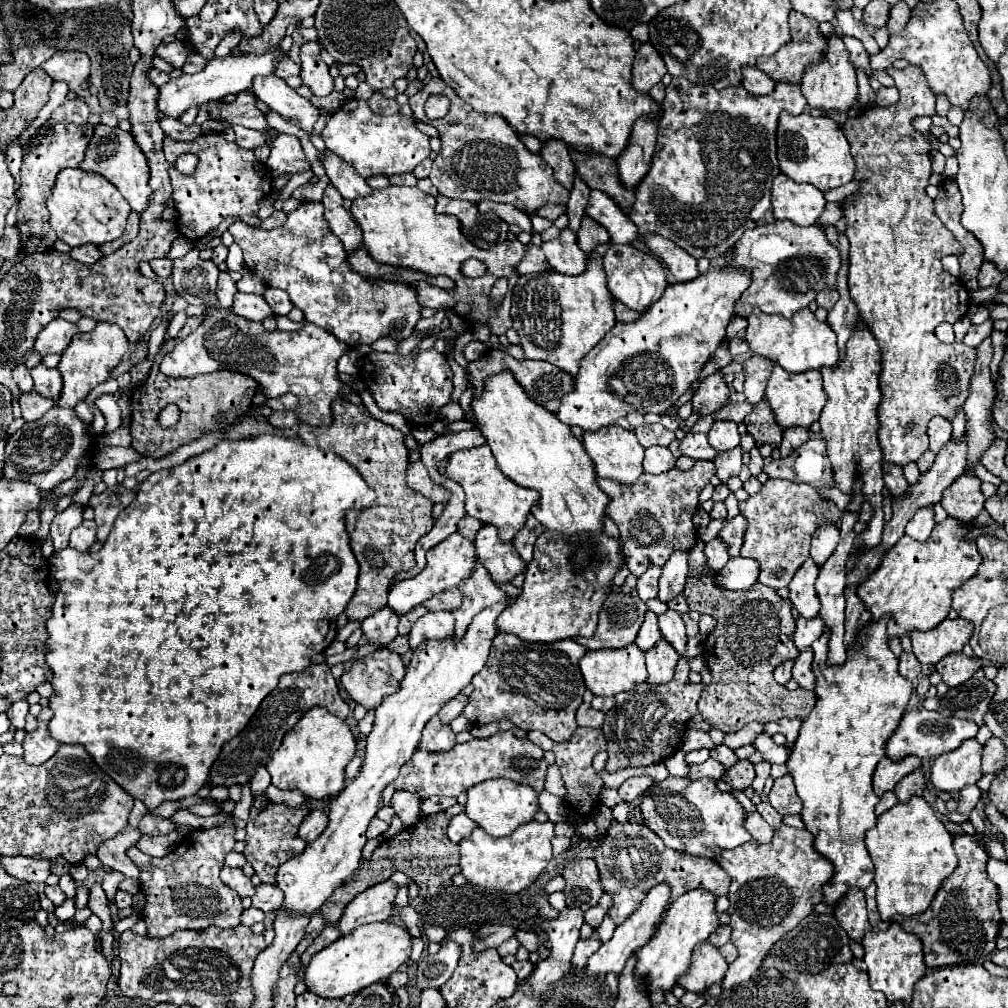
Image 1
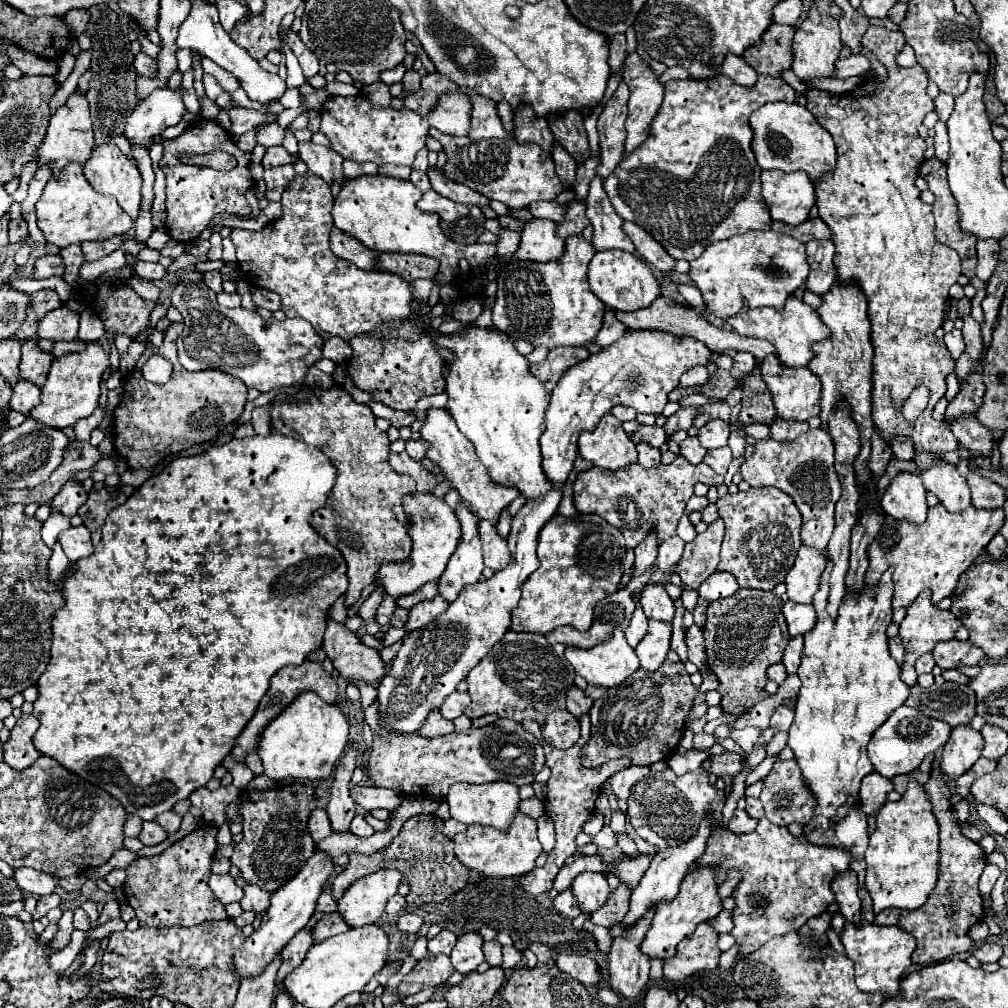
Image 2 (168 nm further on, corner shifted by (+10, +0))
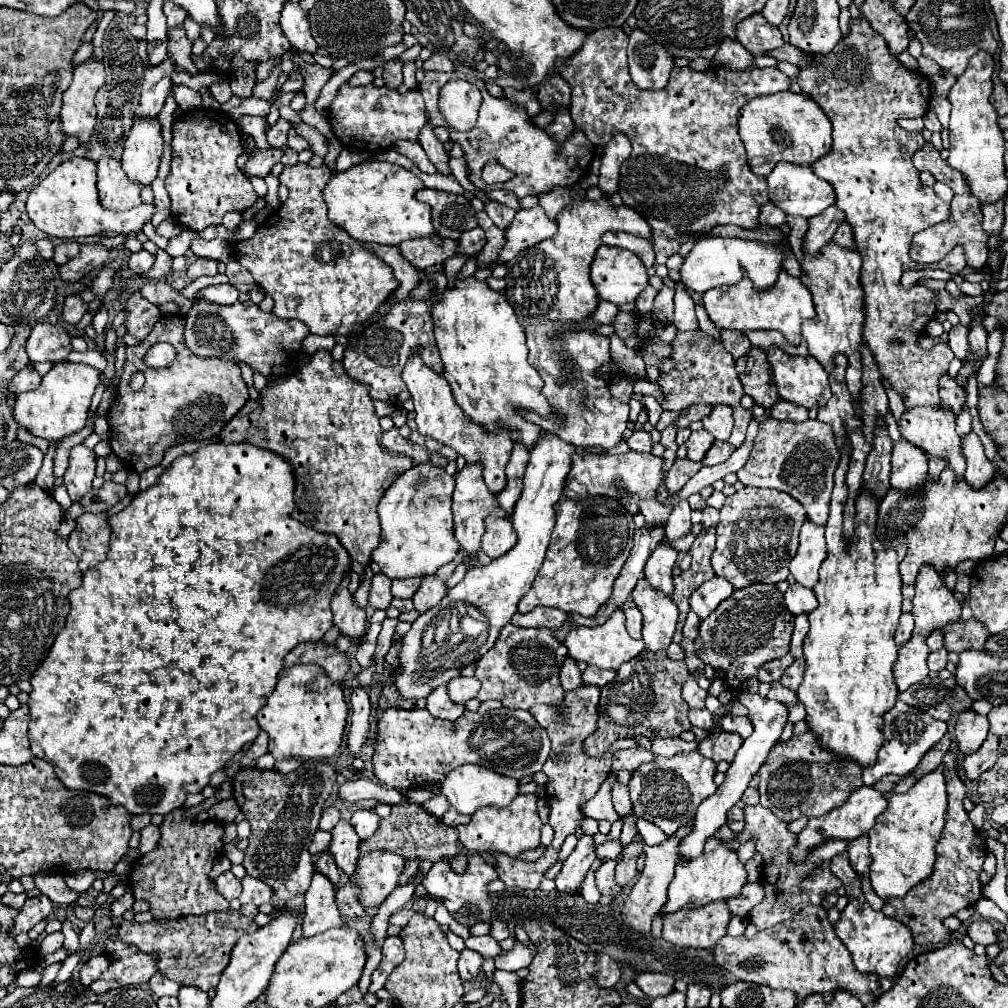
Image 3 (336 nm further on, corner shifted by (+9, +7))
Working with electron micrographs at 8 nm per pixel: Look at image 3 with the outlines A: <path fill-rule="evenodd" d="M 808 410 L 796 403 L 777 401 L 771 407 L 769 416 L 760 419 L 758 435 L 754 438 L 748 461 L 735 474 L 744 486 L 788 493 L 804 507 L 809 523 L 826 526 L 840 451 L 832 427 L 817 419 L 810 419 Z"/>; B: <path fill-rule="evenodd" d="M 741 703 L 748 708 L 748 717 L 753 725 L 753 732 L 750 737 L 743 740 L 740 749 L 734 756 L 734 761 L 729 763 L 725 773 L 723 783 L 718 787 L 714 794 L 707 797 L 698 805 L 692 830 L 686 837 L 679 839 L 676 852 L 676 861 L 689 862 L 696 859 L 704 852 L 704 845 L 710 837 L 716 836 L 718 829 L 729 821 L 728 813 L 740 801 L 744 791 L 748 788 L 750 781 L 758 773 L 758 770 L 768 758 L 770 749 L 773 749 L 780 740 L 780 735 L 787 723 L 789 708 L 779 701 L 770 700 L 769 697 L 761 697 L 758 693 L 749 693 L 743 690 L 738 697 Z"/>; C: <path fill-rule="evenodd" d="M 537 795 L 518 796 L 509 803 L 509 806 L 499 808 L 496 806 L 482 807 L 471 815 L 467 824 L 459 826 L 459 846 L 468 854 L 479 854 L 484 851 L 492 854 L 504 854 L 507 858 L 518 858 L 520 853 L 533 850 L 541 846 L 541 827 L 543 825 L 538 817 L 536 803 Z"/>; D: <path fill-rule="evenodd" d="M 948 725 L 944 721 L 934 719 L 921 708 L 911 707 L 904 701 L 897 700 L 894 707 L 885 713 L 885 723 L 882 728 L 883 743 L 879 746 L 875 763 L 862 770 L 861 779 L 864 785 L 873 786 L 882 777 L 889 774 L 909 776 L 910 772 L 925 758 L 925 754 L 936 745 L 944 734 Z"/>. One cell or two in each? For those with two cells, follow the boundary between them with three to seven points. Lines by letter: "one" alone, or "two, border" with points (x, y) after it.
A: two, border (766, 416), (781, 420), (792, 420), (794, 422), (809, 418)
B: one
C: one
D: one

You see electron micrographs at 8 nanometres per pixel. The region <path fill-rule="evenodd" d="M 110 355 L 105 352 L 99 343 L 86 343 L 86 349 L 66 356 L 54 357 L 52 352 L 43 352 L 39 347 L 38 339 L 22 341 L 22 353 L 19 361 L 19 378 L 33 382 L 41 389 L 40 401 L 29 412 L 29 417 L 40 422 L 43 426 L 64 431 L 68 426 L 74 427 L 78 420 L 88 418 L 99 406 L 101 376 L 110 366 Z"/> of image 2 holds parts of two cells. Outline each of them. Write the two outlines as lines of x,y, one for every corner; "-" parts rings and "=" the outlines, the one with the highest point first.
38,339
22,341
22,353
19,361
19,378
33,382
41,389
47,380
47,373
54,362
52,352
43,352
=
86,343
86,349
66,356
54,357
47,380
41,387
40,401
29,412
29,417
43,426
64,431
78,420
88,418
99,406
101,376
110,366
110,355
99,343

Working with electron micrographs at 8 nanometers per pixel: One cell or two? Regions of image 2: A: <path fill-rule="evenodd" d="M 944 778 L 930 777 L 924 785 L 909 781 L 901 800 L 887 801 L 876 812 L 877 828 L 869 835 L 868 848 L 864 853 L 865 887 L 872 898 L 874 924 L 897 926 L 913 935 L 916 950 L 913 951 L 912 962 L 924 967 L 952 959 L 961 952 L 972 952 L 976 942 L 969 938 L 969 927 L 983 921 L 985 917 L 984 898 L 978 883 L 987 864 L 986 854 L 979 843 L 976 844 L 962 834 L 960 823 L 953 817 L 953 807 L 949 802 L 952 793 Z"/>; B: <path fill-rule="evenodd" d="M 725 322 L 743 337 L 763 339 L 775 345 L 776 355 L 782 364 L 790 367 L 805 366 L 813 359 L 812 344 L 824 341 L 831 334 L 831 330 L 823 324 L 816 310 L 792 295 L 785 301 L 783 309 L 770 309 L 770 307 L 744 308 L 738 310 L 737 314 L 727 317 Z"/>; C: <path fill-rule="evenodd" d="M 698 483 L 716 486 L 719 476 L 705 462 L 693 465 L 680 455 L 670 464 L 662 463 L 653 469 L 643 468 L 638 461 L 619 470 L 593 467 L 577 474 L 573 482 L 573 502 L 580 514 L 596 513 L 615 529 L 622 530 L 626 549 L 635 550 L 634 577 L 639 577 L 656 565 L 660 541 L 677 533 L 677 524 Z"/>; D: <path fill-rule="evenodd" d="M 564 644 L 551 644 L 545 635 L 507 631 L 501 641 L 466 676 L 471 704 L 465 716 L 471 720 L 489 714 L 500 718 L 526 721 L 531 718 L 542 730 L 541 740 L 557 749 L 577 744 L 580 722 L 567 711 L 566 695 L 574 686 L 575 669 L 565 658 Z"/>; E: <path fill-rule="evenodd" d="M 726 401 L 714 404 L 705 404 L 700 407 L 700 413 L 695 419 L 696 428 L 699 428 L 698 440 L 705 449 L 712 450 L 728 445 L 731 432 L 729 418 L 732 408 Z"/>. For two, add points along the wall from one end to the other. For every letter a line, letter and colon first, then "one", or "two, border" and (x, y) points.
A: two, border (924, 785), (938, 826), (936, 883), (919, 907), (912, 910), (886, 907), (875, 915)
B: one
C: two, border (659, 541), (656, 534), (652, 531), (634, 549)
D: one
E: two, border (728, 421), (719, 417), (711, 418), (700, 429)

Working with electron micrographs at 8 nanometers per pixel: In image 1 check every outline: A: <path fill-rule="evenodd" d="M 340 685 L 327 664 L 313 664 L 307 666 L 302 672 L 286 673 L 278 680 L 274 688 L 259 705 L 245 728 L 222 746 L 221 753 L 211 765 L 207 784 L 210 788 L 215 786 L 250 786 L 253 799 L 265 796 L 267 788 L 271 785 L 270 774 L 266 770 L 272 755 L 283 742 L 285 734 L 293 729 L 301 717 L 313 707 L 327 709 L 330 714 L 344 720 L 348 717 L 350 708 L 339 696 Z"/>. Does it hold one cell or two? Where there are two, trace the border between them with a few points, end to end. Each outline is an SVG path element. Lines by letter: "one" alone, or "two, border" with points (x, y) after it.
A: two, border (265, 767), (260, 767), (248, 784)

